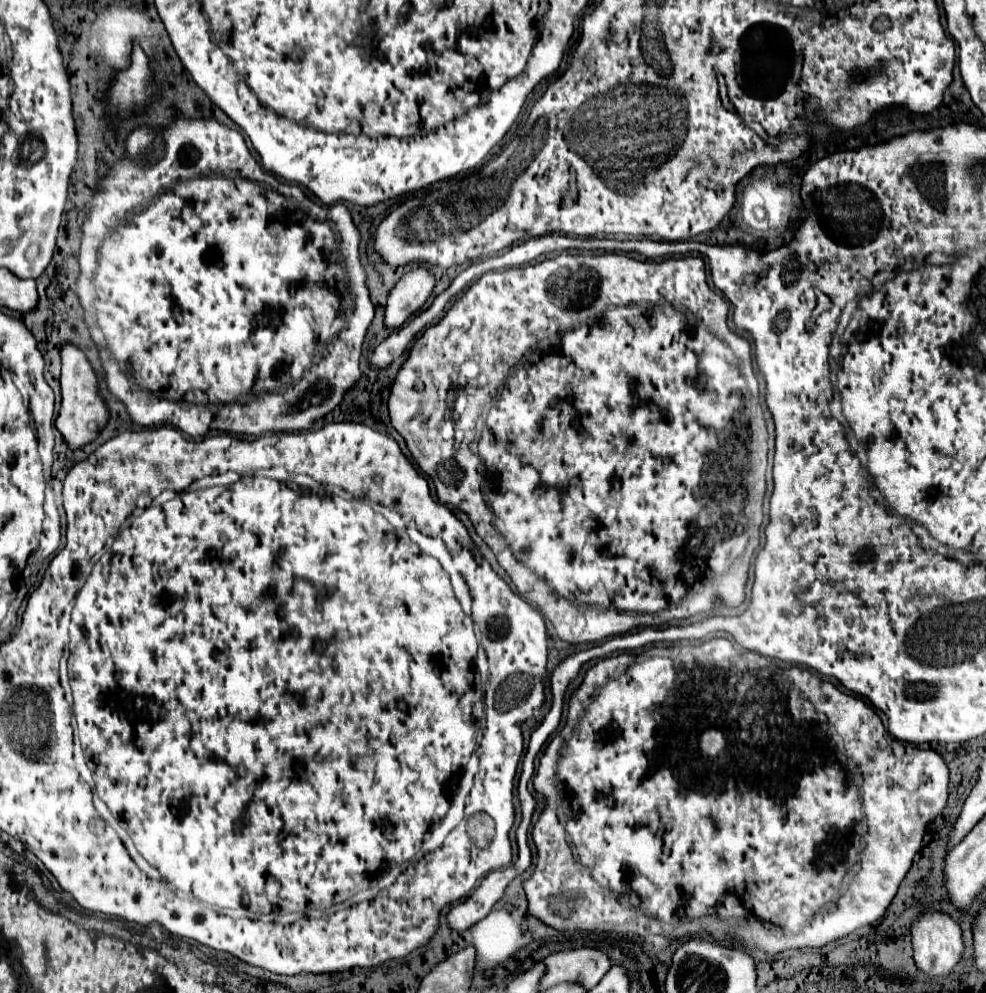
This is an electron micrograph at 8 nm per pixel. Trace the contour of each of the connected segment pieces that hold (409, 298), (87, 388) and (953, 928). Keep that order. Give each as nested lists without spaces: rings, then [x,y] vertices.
[[[426,267],[406,273],[390,291],[384,311],[384,327],[388,331],[400,329],[426,303],[434,289],[434,275]]]
[[[64,345],[62,347],[62,409],[56,419],[56,429],[62,433],[66,445],[70,449],[82,449],[88,443],[92,443],[100,431],[108,425],[110,421],[110,409],[100,393],[96,371],[88,363],[86,355],[74,347],[74,345]]]
[[[926,911],[924,917],[912,927],[912,945],[914,945],[914,961],[920,971],[928,977],[946,977],[954,971],[954,967],[962,961],[964,941],[960,927],[948,917]]]

